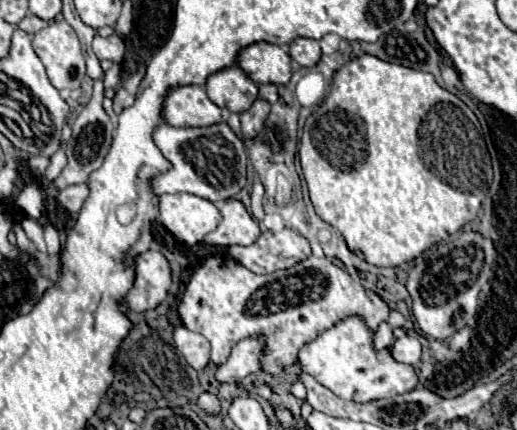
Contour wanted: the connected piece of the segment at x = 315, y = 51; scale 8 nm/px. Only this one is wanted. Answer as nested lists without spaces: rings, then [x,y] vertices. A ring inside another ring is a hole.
[[[295,38],[289,44],[289,56],[305,68],[313,68],[319,58],[321,58],[321,50],[319,50],[319,42],[311,40],[311,38]]]

